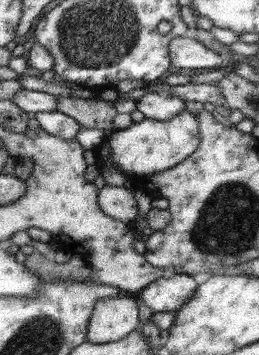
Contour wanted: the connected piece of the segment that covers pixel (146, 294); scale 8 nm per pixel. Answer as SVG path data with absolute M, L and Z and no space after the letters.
M191 275L162 277L148 284L136 297L153 313L177 312L193 298L197 285Z

